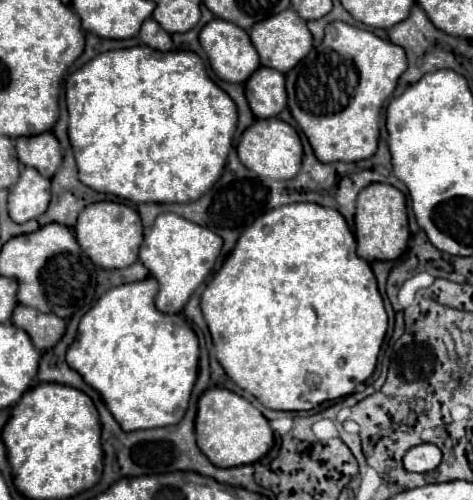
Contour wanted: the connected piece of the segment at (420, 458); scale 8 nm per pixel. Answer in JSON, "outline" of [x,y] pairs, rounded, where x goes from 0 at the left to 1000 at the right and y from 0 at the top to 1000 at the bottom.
{"outline":[[[894,886],[882,894],[869,894],[856,914],[852,914],[852,930],[860,942],[873,946],[903,946],[924,938],[924,930],[932,926],[932,898],[924,890],[911,886]]]}

